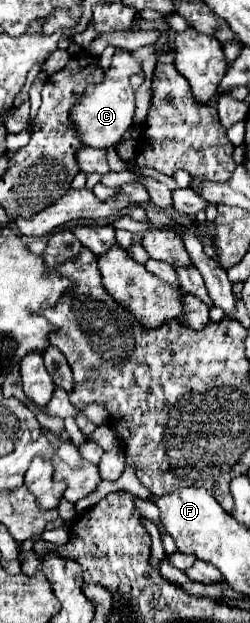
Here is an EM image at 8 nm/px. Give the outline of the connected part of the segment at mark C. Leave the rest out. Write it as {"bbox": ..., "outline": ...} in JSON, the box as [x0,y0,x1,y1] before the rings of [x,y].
{"bbox":[70,48,142,148],"outline":[[[116,48],[114,60],[110,70],[104,74],[104,80],[100,84],[92,84],[86,92],[80,104],[76,104],[70,112],[70,120],[76,124],[78,132],[82,134],[82,142],[86,146],[96,148],[110,148],[120,142],[120,138],[126,134],[126,130],[134,124],[134,110],[136,110],[136,90],[130,84],[132,74],[142,74],[142,62],[134,52]]]}

